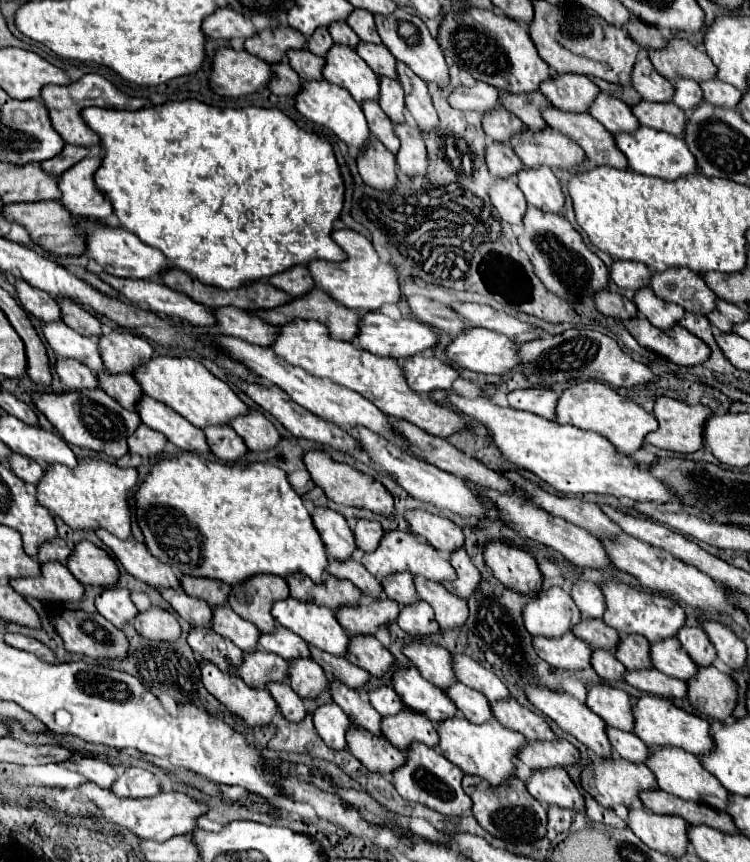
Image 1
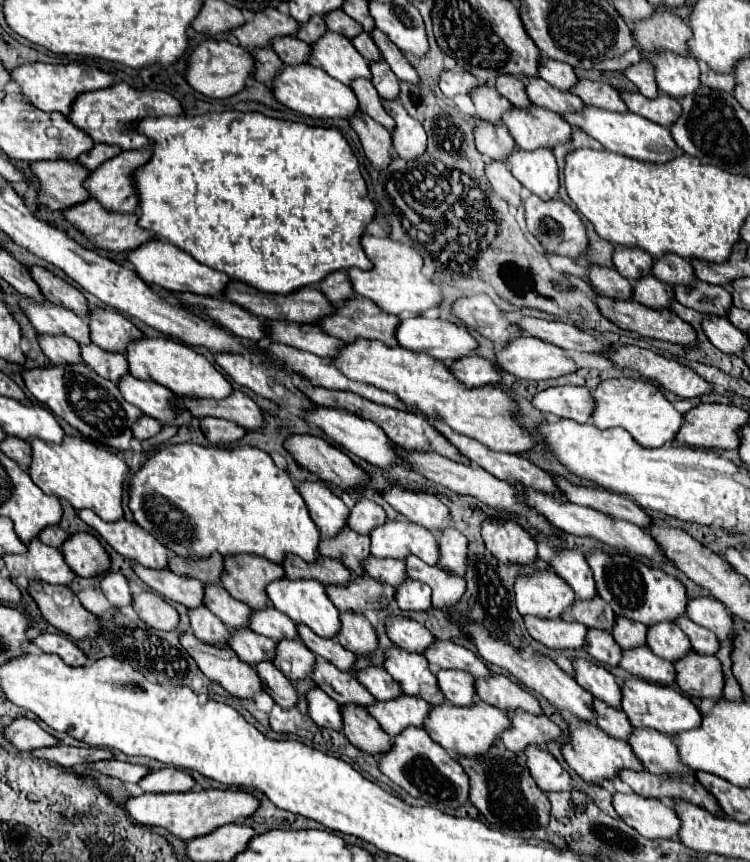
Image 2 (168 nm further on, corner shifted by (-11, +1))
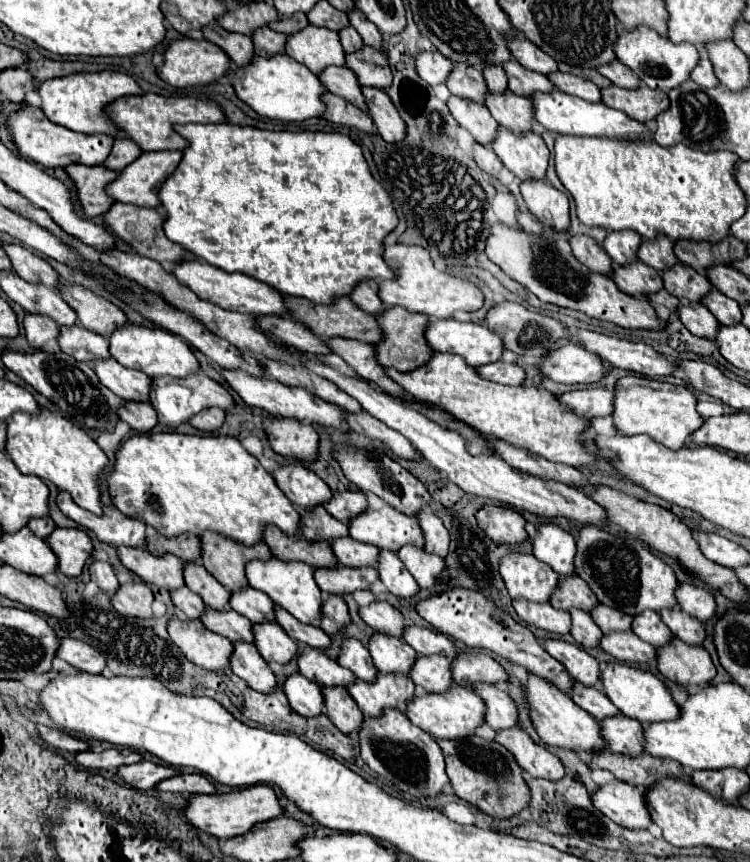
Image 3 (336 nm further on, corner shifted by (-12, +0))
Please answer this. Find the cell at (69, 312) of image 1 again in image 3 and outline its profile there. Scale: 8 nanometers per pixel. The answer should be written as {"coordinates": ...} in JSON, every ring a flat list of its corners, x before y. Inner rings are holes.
{"coordinates":[[4,245,4,253,8,255,12,269,24,279,24,281,34,281,34,283,44,283,48,287,58,285,58,273,38,255,34,255,30,249,22,245]]}

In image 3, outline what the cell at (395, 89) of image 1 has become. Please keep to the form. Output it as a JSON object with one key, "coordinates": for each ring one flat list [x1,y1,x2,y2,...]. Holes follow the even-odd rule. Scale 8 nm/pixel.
{"coordinates":[[362,47,354,53,346,55,346,67,358,75,360,85,386,89,392,81,392,71,388,67,388,59,380,49]]}

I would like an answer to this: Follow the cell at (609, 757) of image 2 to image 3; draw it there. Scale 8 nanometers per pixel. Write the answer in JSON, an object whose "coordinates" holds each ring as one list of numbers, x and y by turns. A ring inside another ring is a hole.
{"coordinates":[[528,673,528,681,524,685,524,701,528,703,528,709,530,709,528,715,534,723,534,729,546,745,556,745,556,747,564,747,564,749,584,749,588,753,594,749,606,749,606,745,600,737,598,721,594,721,594,717,590,717,590,713,586,713,584,709,574,705,570,695,556,689,550,681,546,681,534,673]]}

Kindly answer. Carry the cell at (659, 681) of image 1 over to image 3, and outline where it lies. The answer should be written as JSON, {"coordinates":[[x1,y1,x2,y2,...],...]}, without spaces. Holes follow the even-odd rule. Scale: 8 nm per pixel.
{"coordinates":[[608,633,602,637,600,647,624,663,650,663,656,659,656,647,630,633]]}

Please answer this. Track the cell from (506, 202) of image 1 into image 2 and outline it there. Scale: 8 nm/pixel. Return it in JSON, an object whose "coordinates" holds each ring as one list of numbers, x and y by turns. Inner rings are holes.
{"coordinates":[[489,162,487,164,487,178,493,186,493,190,511,206,521,204,521,182,509,172,509,166,505,162]]}

